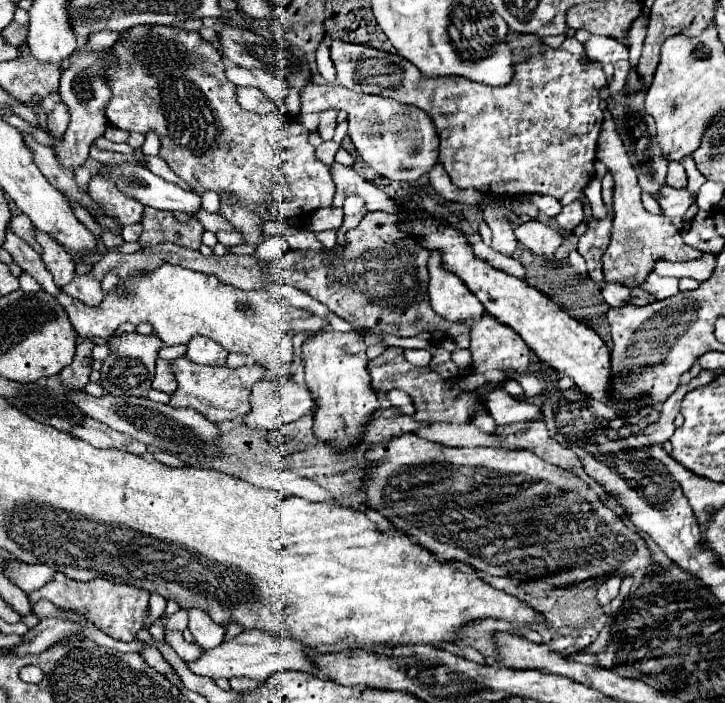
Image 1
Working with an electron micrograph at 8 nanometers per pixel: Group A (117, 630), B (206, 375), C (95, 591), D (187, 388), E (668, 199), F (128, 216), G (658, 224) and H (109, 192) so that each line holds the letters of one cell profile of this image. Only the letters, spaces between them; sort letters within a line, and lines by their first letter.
A C
B D
E
F H
G

